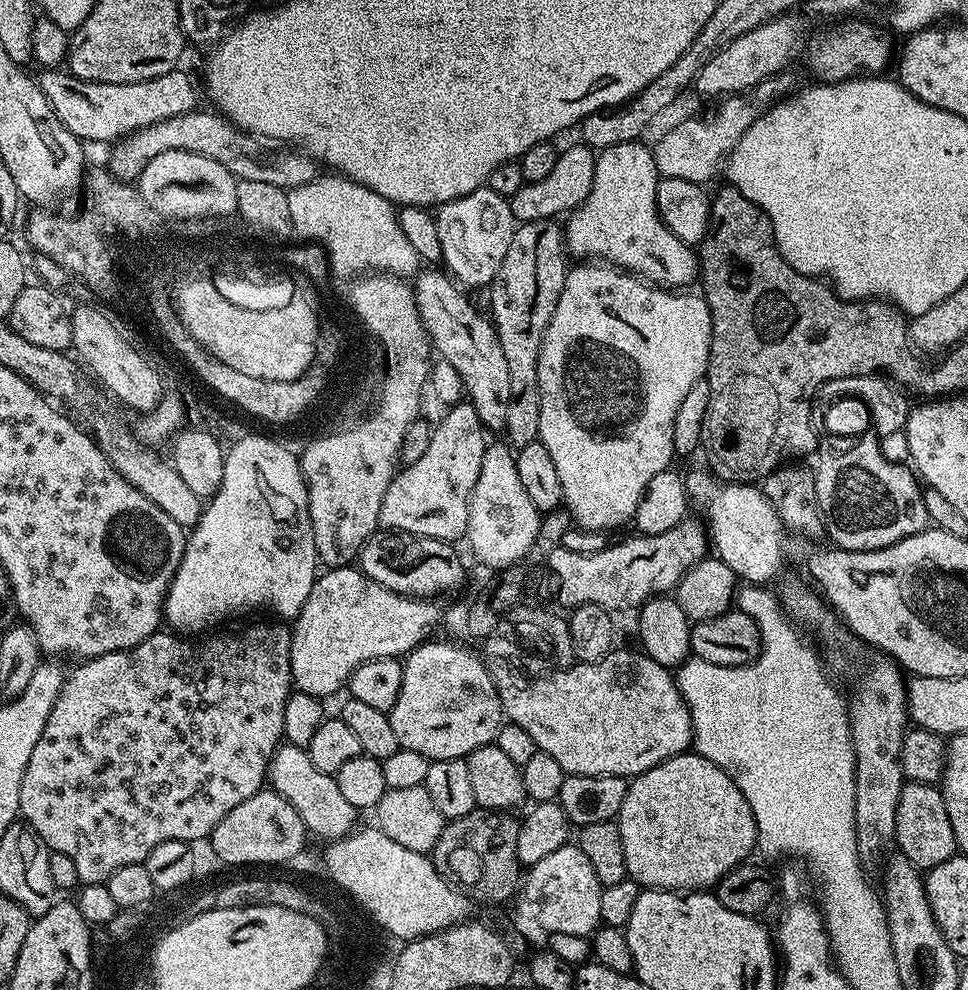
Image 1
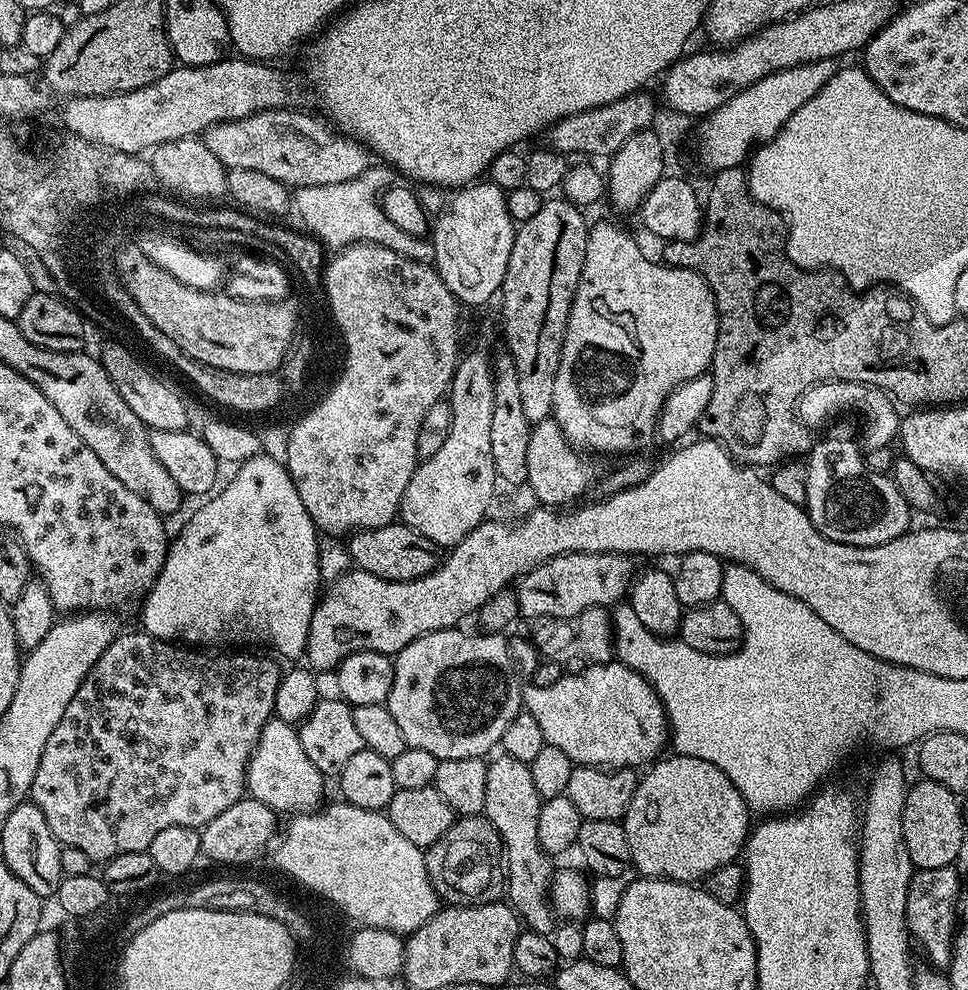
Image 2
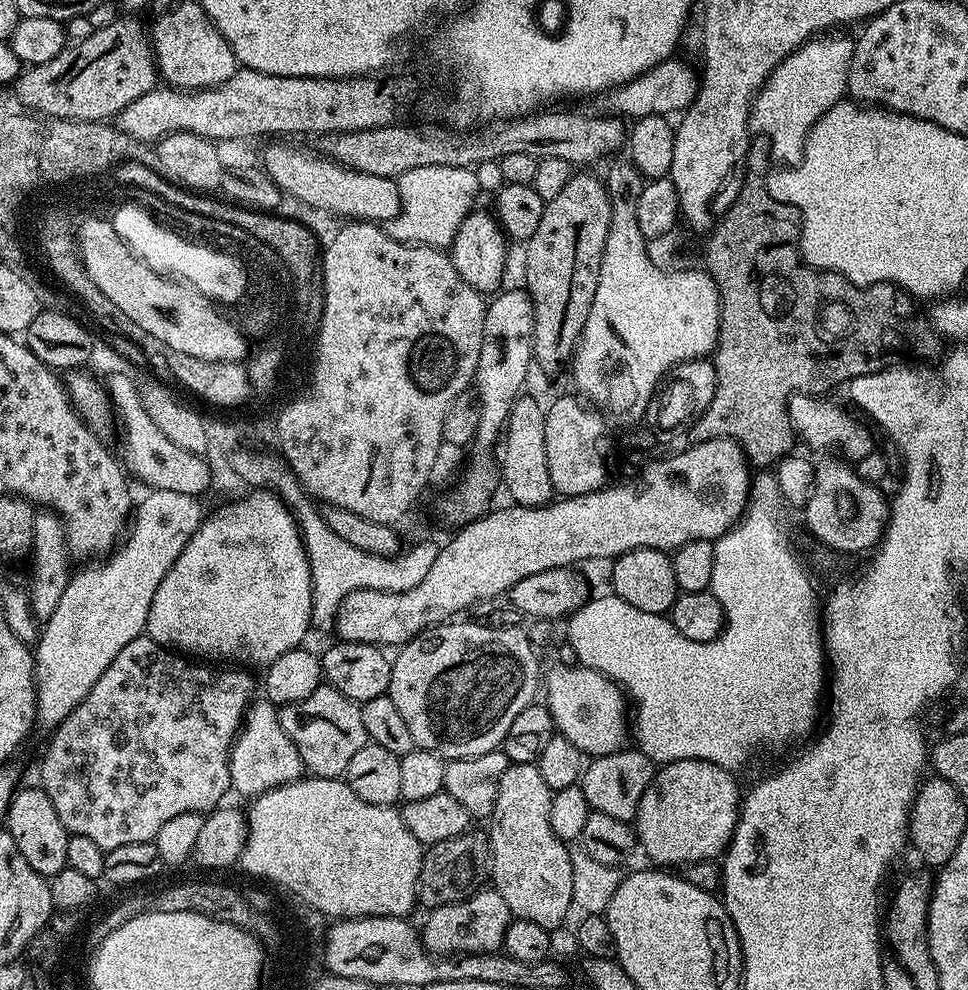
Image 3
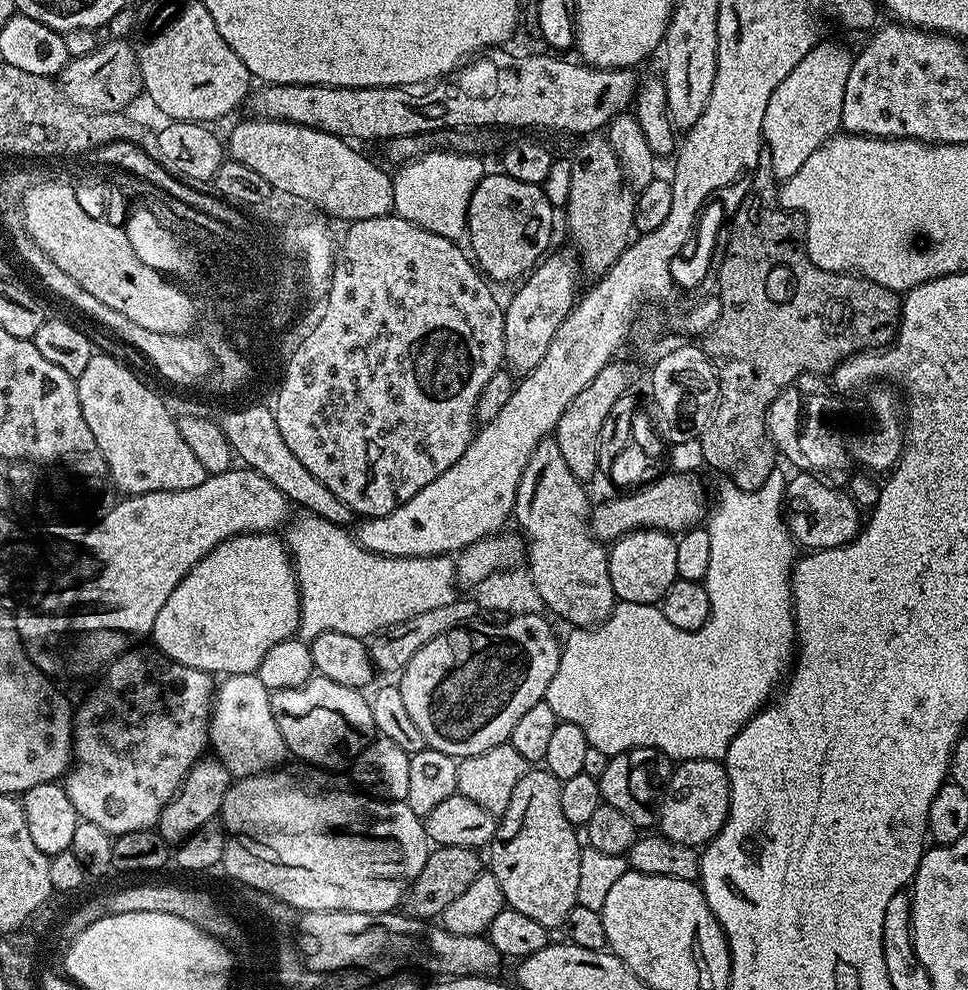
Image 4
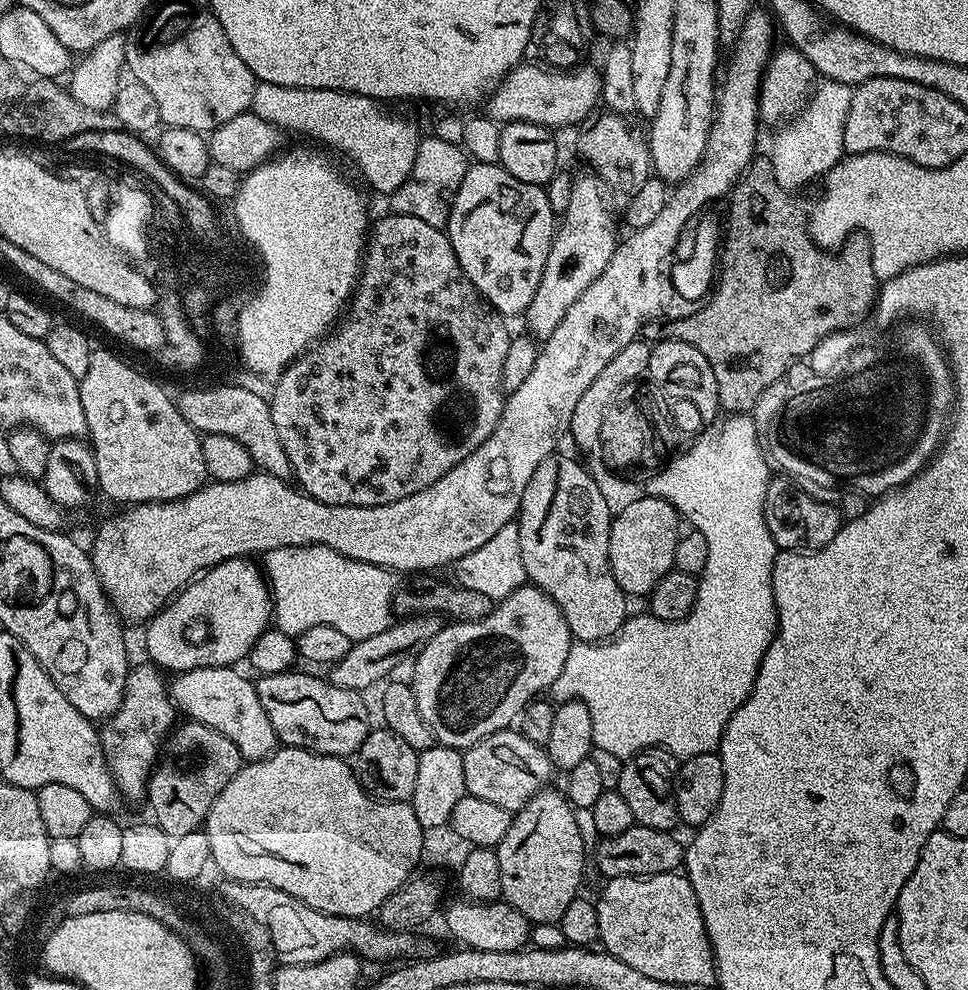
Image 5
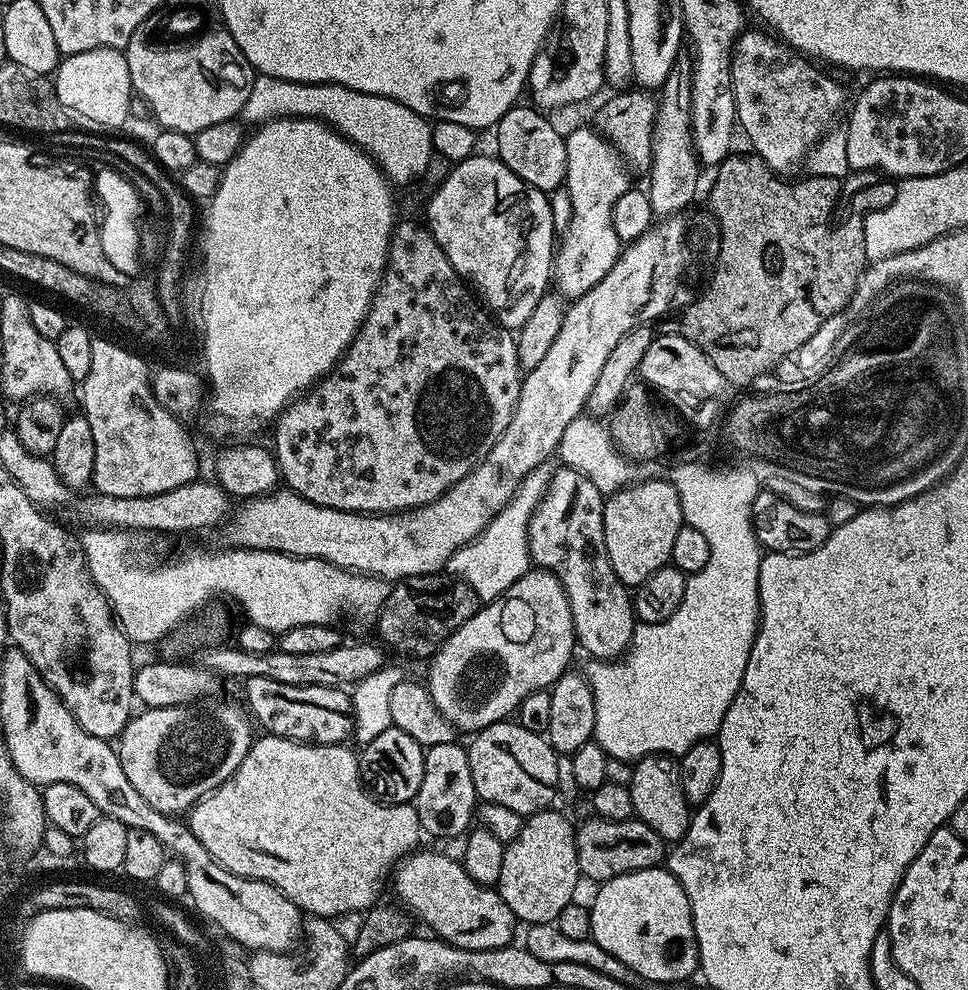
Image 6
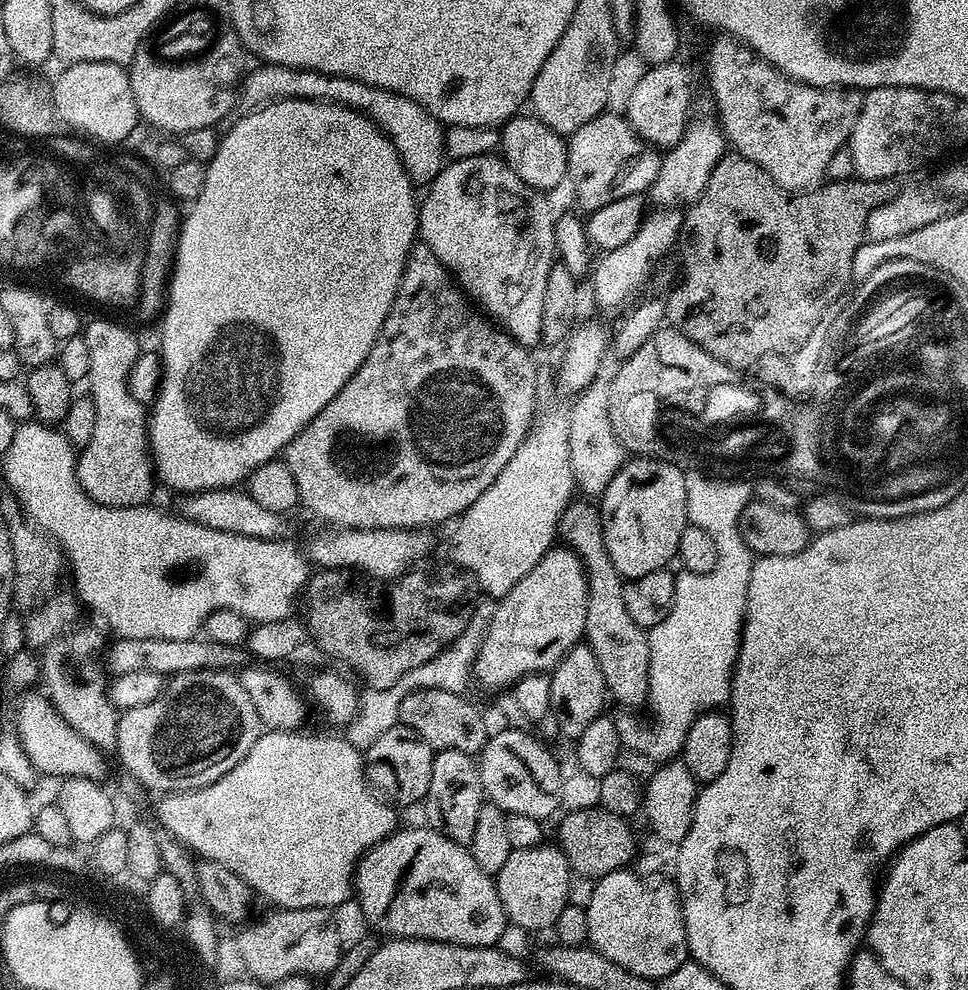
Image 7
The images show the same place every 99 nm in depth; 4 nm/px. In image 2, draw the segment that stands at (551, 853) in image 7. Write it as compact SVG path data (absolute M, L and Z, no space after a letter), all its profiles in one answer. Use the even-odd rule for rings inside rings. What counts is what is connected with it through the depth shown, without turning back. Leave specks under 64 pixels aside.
M497 755L497 760L489 759L486 770L486 802L484 803L483 815L498 830L500 840L504 844L504 871L506 873L506 900L514 909L517 916L531 931L551 933L552 918L554 911L549 903L549 892L554 875L553 857L542 850L538 842L538 814L542 797L538 790L534 790L534 778L530 778L528 765L518 762L518 758Z

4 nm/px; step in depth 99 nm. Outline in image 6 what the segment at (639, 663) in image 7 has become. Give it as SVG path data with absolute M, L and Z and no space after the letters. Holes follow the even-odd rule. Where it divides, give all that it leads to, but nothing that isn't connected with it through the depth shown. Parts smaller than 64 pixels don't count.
M560 466L553 471L548 489L538 502L528 527L528 552L537 569L552 572L564 587L570 602L570 614L574 618L576 642L585 648L593 660L615 660L627 652L638 623L634 611L634 600L629 589L614 574L610 558L606 554L604 541L604 501L606 496L599 492L594 482L583 477L578 470Z

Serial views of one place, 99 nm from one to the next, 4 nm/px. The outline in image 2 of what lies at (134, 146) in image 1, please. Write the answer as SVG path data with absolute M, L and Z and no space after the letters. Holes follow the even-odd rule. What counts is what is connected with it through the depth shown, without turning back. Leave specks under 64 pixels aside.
M291 107L271 108L265 112L255 112L246 118L227 120L210 126L202 134L206 150L210 150L210 154L214 154L218 162L224 164L225 169L259 170L270 178L278 178L278 182L287 184L292 190L306 186L334 186L334 182L350 182L367 171L370 167L370 153L360 141L344 135L319 115L307 116L304 112L292 111L296 110Z

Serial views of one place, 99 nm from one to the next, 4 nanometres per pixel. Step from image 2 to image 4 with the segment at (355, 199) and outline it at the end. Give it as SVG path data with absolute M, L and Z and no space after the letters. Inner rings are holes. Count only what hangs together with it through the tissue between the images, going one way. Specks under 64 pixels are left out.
M433 150L430 152L425 152L423 156L420 157L418 161L418 167L420 167L420 172L404 172L408 170L400 170L392 176L393 182L393 206L392 212L395 215L401 216L402 218L406 218L410 222L418 225L420 228L425 228L426 230L430 230L434 234L442 234L442 238L450 238L454 241L459 241L461 237L465 235L466 229L468 227L468 202L470 200L470 194L476 189L476 186L480 179L482 179L486 175L486 168L484 168L484 164L479 160L479 155L469 154L467 152L454 152L451 150Z

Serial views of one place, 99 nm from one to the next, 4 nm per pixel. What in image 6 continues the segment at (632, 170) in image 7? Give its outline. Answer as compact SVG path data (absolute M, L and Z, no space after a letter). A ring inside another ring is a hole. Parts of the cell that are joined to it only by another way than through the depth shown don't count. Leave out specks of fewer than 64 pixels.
M595 127L576 128L564 136L566 142L566 178L563 187L570 194L570 226L559 237L552 262L552 280L557 293L565 298L585 296L618 262L622 241L614 234L614 202L630 187L630 169L620 152L605 140Z

